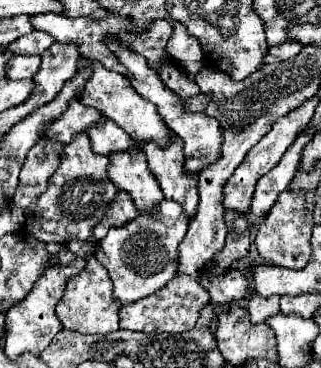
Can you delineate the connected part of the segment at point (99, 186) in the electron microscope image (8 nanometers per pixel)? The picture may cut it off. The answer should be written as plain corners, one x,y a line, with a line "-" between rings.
77,135
69,145
65,145
59,169
49,177
47,191
25,211
27,233
45,243
91,239
93,227
105,217
111,201
115,201
119,193
107,177
107,165
109,159
93,153
87,135

